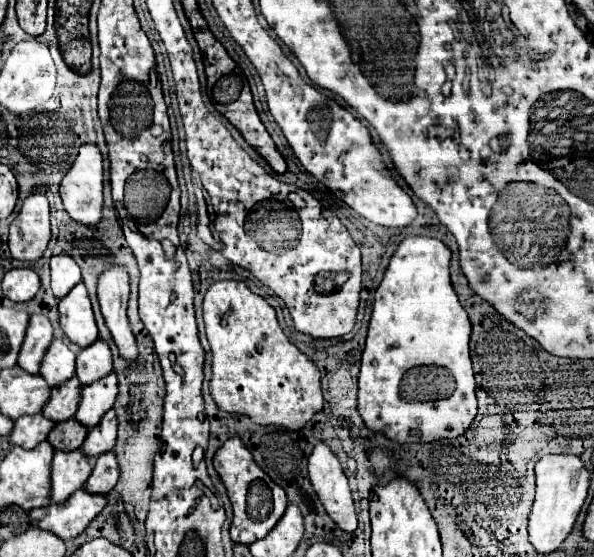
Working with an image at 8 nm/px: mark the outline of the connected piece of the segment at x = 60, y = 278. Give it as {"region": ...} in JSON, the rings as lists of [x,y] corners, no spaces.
{"region":[[[67,254],[51,258],[51,290],[57,298],[67,296],[67,292],[81,282],[81,270],[75,260]]]}

